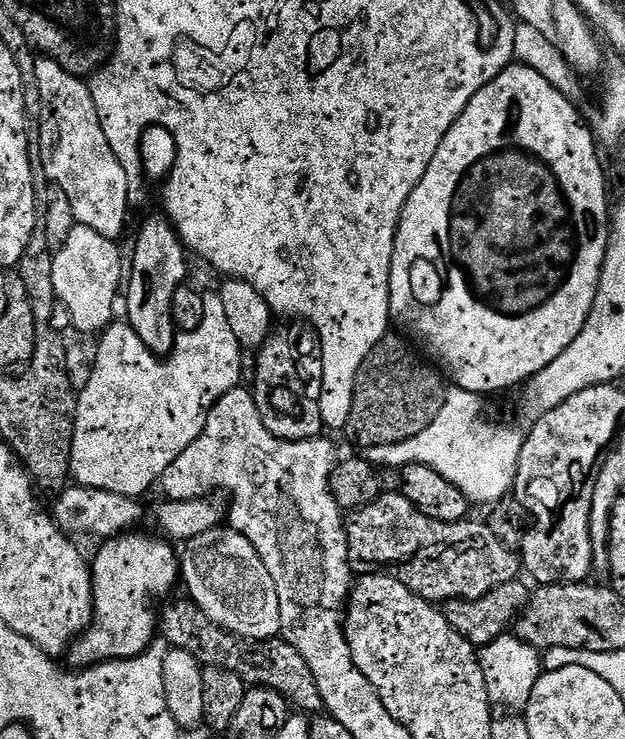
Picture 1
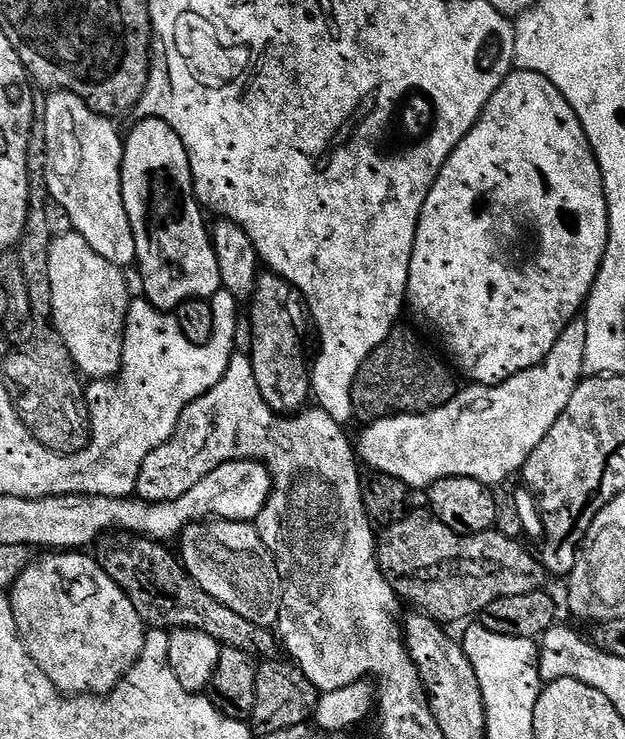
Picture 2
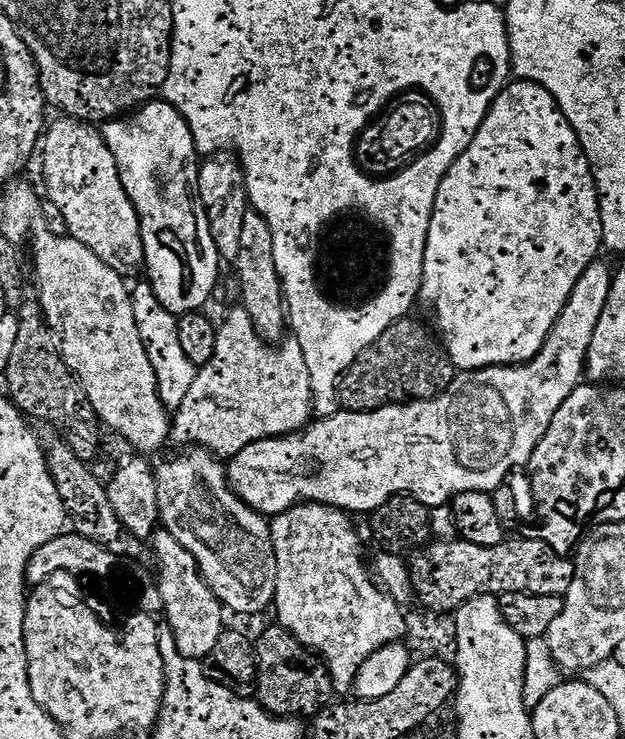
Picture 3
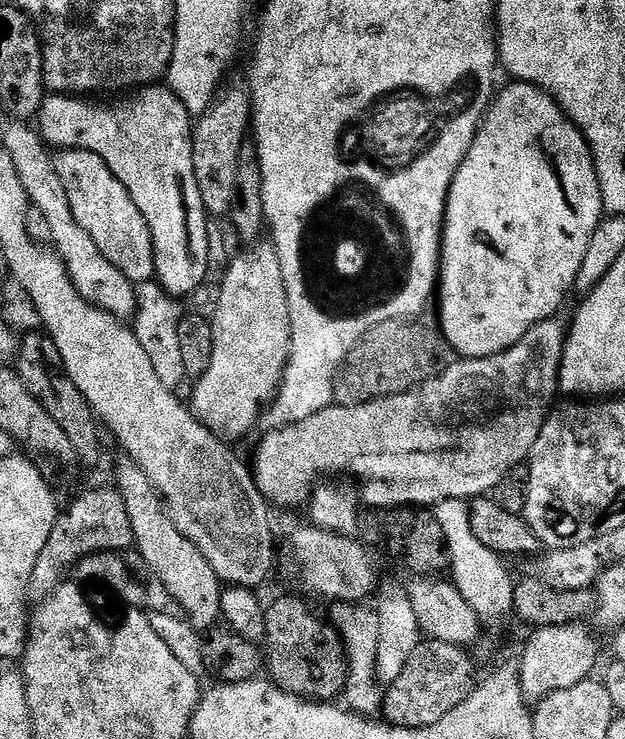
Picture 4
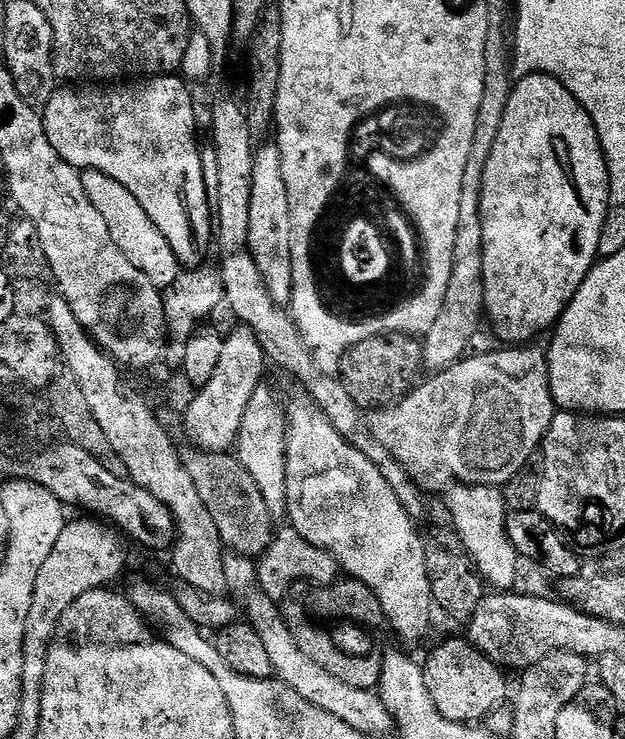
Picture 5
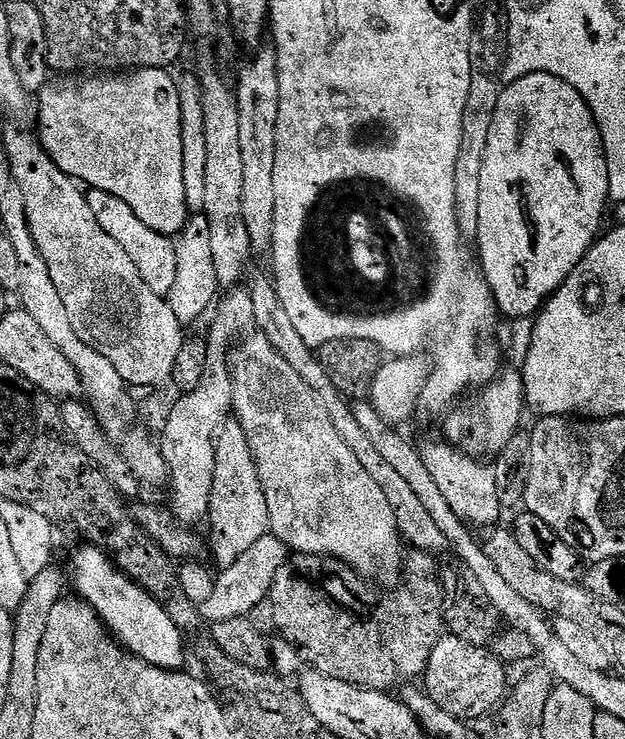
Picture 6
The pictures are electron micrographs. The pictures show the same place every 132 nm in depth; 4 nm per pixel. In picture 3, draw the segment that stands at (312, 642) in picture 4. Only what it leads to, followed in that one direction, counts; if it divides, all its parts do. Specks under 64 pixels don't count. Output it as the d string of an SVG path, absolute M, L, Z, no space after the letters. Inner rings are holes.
M272 622L260 637L255 637L254 643L256 646L254 696L271 716L311 718L333 703L332 678L324 666L324 661L315 652L300 644L298 638L294 638L294 634L287 632L281 624Z

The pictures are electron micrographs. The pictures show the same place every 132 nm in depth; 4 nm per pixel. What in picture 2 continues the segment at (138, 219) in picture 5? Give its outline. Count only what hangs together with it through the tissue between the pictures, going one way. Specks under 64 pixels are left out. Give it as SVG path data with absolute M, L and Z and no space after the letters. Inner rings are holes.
M53 91L51 95L47 97L45 108L46 150L48 151L48 157L46 158L44 186L47 188L47 195L59 205L60 211L68 217L71 231L78 233L82 238L86 238L88 245L90 245L99 256L106 258L121 270L127 269L127 264L130 264L130 266L135 265L136 243L134 242L134 234L132 233L132 227L130 226L128 215L126 214L126 206L122 202L122 188L120 186L120 163L124 161L124 140L122 139L122 136L119 136L119 134L116 133L116 128L112 125L115 123L113 123L109 117L101 116L99 112L95 112L88 104L88 101L83 100L81 96L76 96L72 92Z

